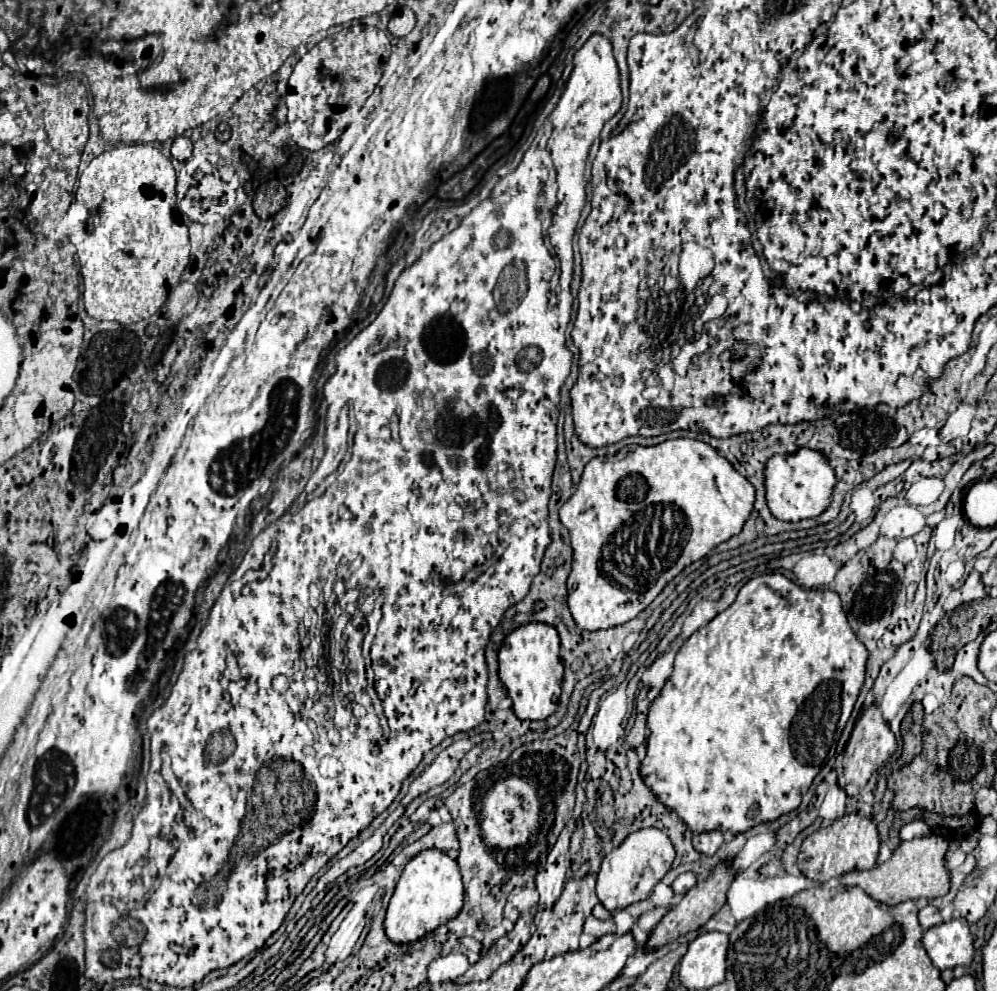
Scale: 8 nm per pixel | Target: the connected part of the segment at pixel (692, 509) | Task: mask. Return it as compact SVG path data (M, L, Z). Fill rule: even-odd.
M676 438L658 446L626 446L614 456L592 458L582 472L576 492L560 508L560 522L568 528L572 546L568 608L574 622L582 630L594 632L636 618L686 566L730 536L736 536L752 506L754 486L712 446L700 440Z

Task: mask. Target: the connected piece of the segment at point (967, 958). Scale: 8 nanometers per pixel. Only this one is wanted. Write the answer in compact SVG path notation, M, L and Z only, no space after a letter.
M954 918L924 932L922 944L938 970L970 966L974 958L974 934L966 918Z

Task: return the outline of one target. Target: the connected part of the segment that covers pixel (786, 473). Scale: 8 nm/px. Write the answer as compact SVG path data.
M798 448L794 454L776 454L766 462L766 502L774 518L784 522L800 522L804 518L820 516L830 504L834 484L836 478L828 460L820 452L810 448Z

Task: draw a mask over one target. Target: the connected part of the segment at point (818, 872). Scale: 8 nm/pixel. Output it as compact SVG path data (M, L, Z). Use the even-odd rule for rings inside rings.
M846 814L834 820L830 826L816 830L802 842L798 854L798 868L806 878L816 882L840 878L854 870L870 870L878 860L878 844L880 840L872 820L860 814Z

